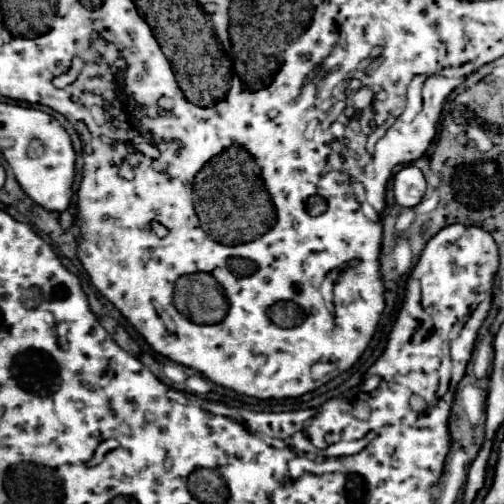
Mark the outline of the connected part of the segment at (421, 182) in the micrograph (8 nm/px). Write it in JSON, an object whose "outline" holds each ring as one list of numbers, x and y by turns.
{"outline":[[415,165,403,167,393,179,393,193,399,205,415,207,425,195,425,177]]}

